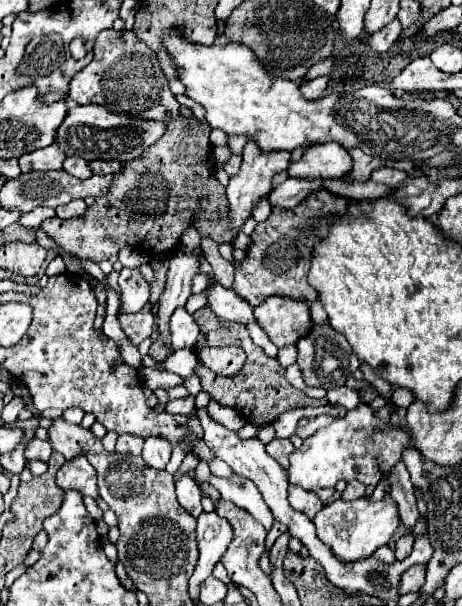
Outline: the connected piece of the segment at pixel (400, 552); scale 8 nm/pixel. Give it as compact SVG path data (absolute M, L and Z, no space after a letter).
M406 531L406 533L400 537L400 541L396 543L396 559L398 559L398 561L402 561L402 559L406 559L406 555L410 555L412 543L414 543L414 539L412 539L412 535Z

